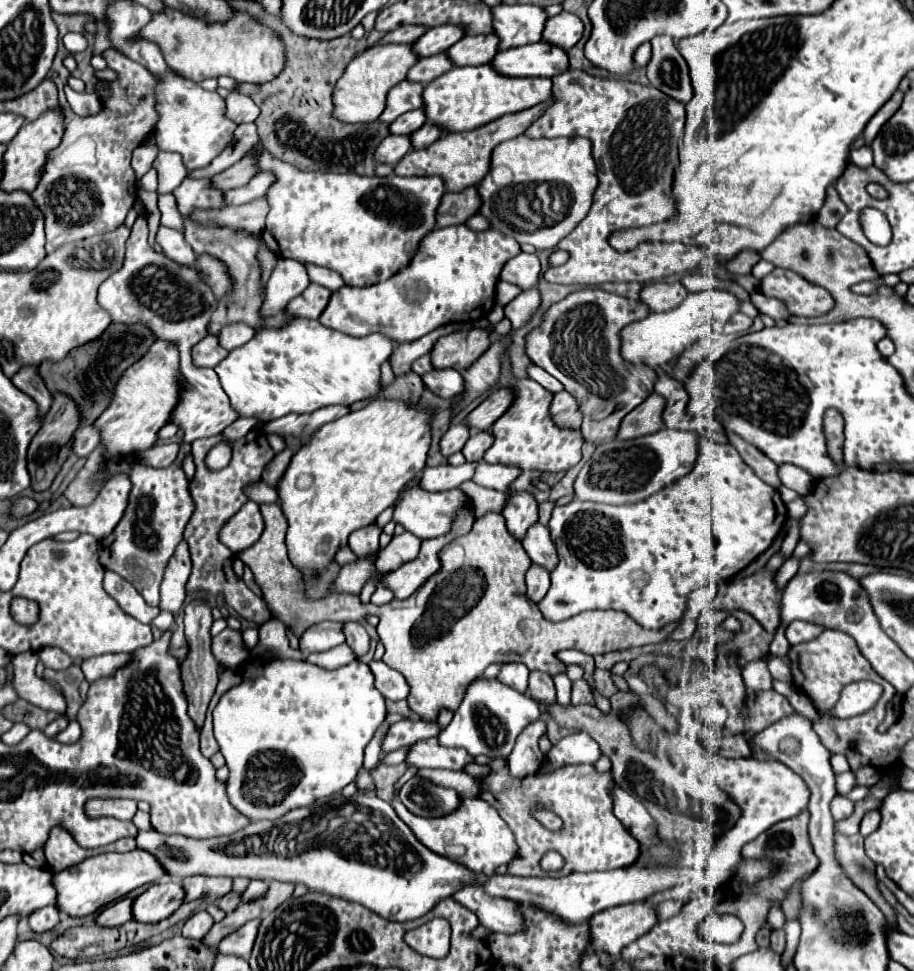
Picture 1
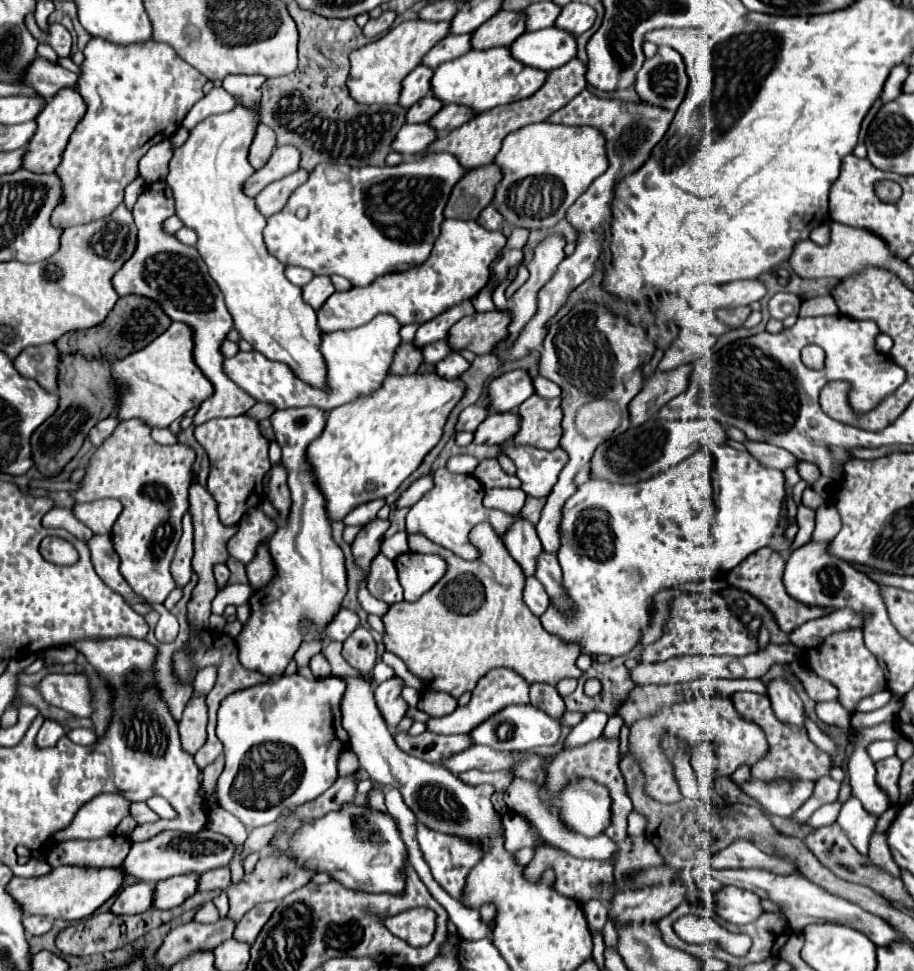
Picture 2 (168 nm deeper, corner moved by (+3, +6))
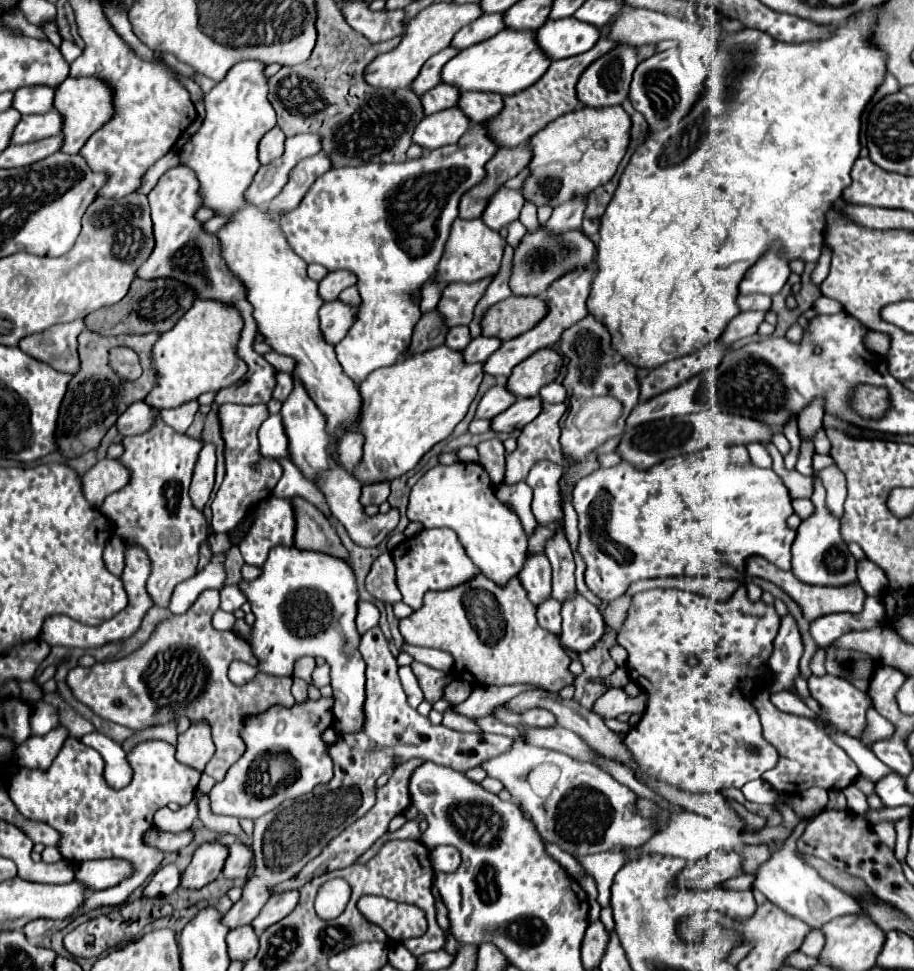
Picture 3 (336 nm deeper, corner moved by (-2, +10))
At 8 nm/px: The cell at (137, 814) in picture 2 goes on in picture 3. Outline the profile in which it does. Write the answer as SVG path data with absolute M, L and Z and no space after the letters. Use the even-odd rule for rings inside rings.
M197 795L187 807L181 807L179 811L171 811L163 807L163 809L157 809L153 817L155 827L163 831L185 831L193 825L195 819L197 819Z

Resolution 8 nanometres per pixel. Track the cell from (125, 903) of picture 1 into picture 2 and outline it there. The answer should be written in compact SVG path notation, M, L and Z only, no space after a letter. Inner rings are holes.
M138 881L118 893L112 905L112 913L118 913L118 915L142 913L142 911L148 911L152 903L154 903L154 885Z

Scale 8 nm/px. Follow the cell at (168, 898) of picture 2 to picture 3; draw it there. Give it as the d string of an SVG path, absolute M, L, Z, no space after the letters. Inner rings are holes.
M203 843L187 869L181 873L181 889L201 889L203 885L215 881L223 869L227 849L219 843Z

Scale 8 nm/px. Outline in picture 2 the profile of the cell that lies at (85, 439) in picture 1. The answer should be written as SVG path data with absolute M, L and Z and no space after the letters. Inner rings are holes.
M108 417L108 419L104 419L104 421L100 421L92 431L90 431L90 441L98 447L98 445L102 445L112 433L114 433L114 429L118 427L118 423L120 423L120 419L118 417Z

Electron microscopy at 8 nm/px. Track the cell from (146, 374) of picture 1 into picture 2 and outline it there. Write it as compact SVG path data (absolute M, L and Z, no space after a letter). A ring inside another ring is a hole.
M172 323L150 345L116 361L112 377L122 385L118 419L140 417L150 427L168 427L188 409L200 407L214 393L214 385L194 363L194 333L186 323Z

